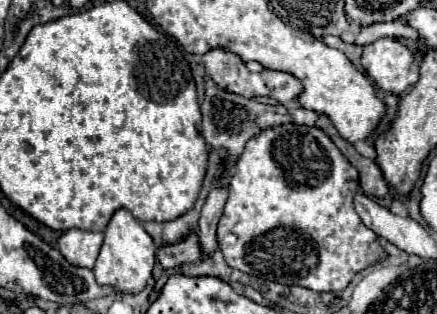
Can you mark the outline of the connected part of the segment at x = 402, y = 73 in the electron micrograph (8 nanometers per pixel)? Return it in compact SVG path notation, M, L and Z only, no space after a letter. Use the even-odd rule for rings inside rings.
M382 37L364 47L362 65L368 77L386 93L406 93L420 73L420 59L398 39Z

